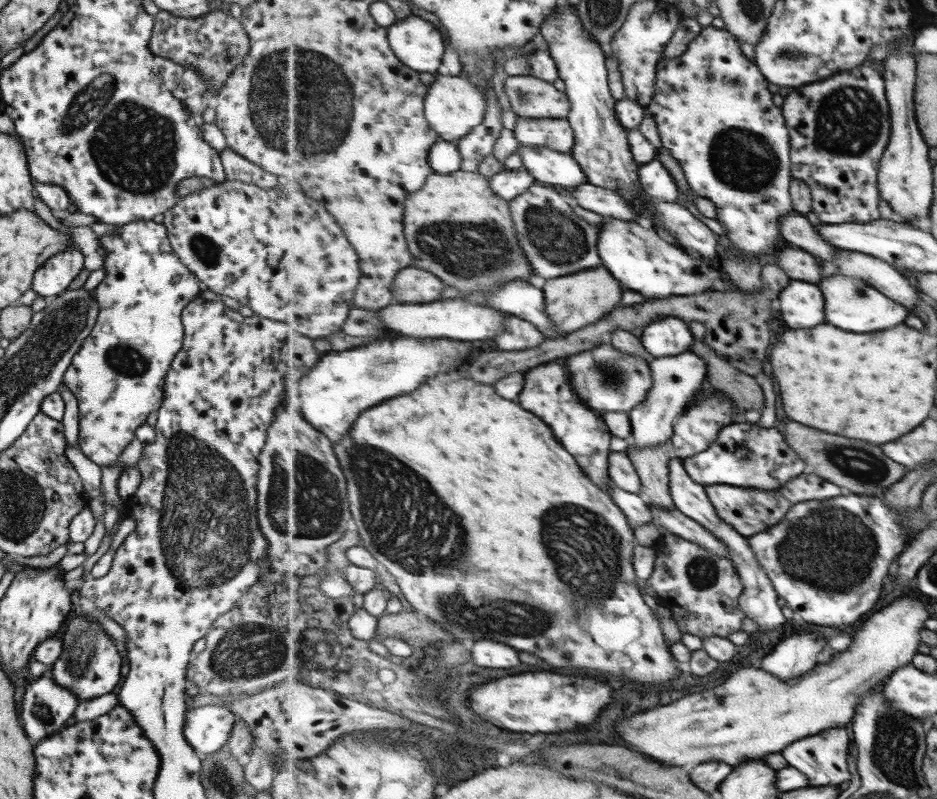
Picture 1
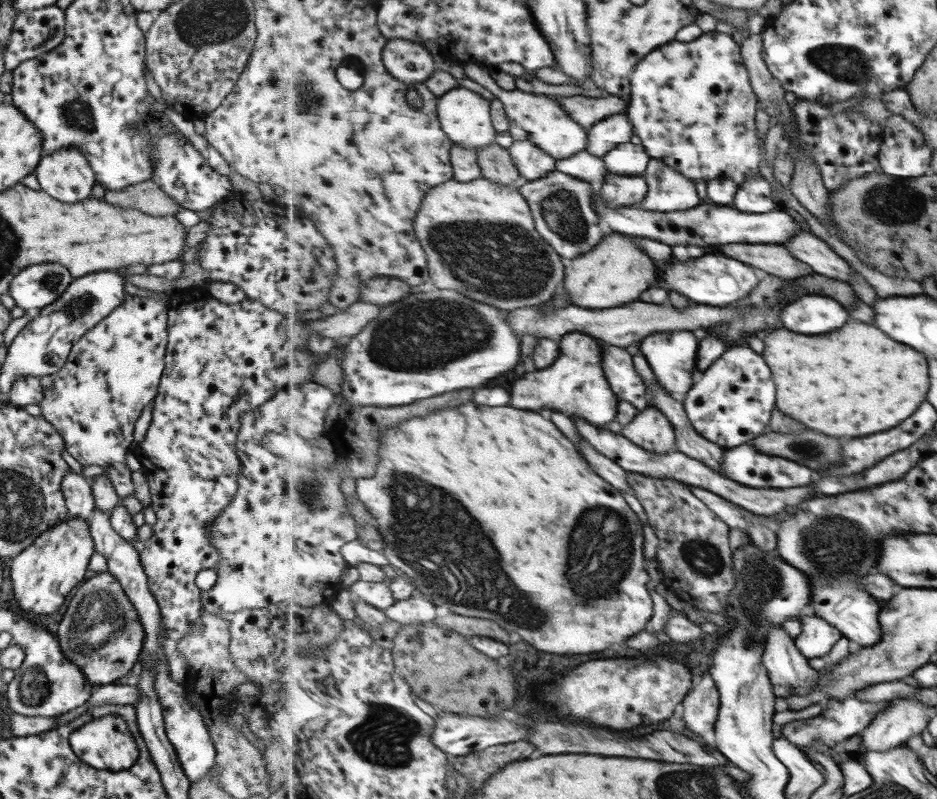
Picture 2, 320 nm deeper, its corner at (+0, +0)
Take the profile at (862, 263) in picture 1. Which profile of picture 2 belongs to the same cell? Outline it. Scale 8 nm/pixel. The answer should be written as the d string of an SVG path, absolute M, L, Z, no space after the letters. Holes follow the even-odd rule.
M801 232L799 236L793 236L791 240L784 242L784 245L795 258L812 266L815 273L844 283L851 280L851 266L825 240L812 233Z

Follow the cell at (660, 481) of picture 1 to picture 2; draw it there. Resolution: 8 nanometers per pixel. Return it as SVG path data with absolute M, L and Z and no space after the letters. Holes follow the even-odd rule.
M653 406L640 411L633 422L622 427L621 433L639 448L657 455L673 452L677 444L674 424Z

